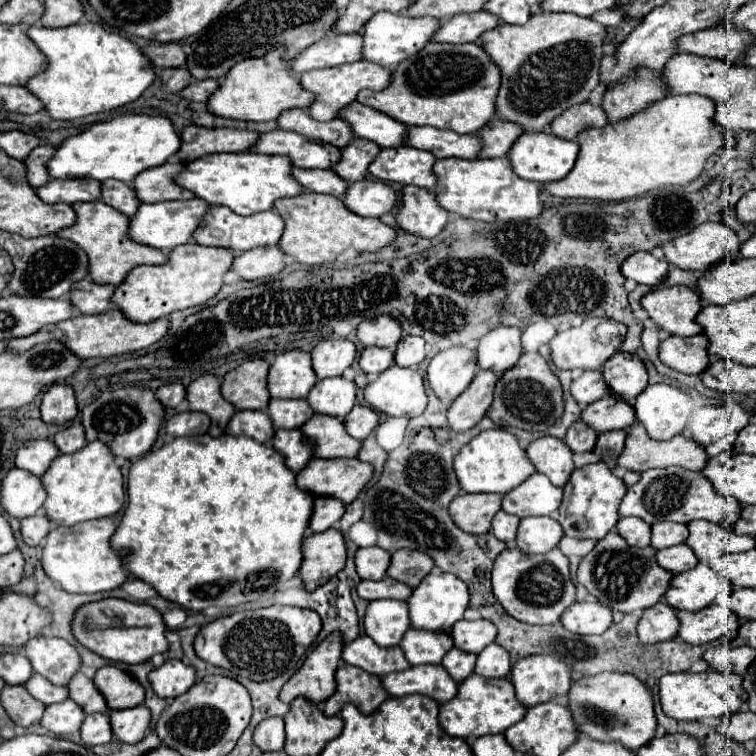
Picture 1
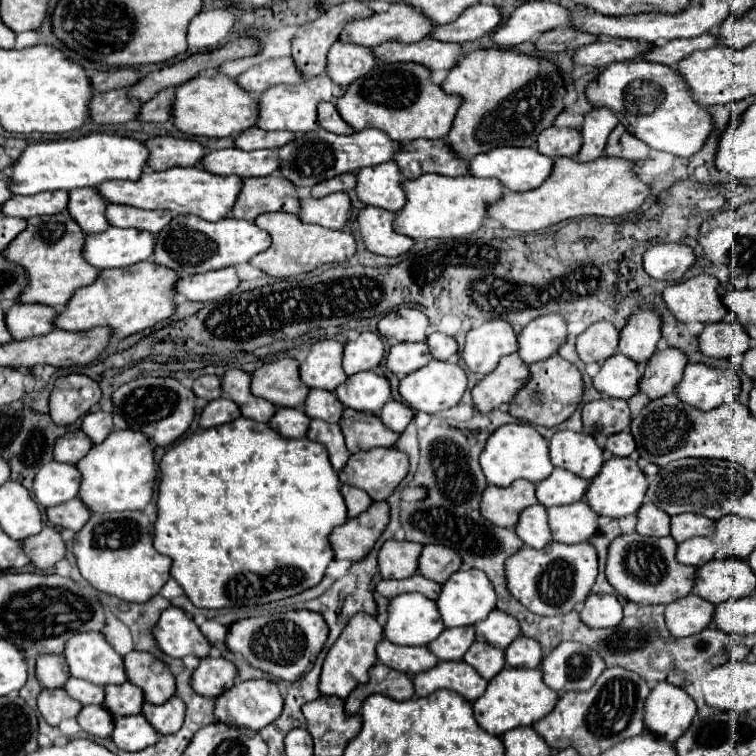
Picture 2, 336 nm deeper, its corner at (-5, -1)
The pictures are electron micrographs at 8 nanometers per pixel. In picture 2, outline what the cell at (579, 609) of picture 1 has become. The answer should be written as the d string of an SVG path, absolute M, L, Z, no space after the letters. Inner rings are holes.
M590 593L580 611L582 623L594 629L616 627L622 621L622 605L614 595L594 595Z

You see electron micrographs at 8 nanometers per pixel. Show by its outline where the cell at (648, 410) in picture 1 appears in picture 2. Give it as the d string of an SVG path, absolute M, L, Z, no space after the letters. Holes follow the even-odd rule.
M702 363L686 365L684 375L676 387L676 395L686 405L698 407L700 411L712 411L724 403L726 391L730 389L734 377L738 381L734 371L722 373Z

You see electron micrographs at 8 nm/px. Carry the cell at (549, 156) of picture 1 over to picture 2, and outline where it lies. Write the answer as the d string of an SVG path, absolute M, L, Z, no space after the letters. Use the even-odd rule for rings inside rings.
M496 147L488 153L480 153L470 159L470 173L476 177L496 177L504 187L512 191L530 191L540 187L554 167L554 161L548 155L538 153L532 147Z

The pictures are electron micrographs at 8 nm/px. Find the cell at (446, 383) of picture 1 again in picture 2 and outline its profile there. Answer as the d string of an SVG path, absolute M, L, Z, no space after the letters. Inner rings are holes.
M496 319L470 329L460 355L472 373L488 375L498 365L500 357L516 349L516 333L506 321Z

